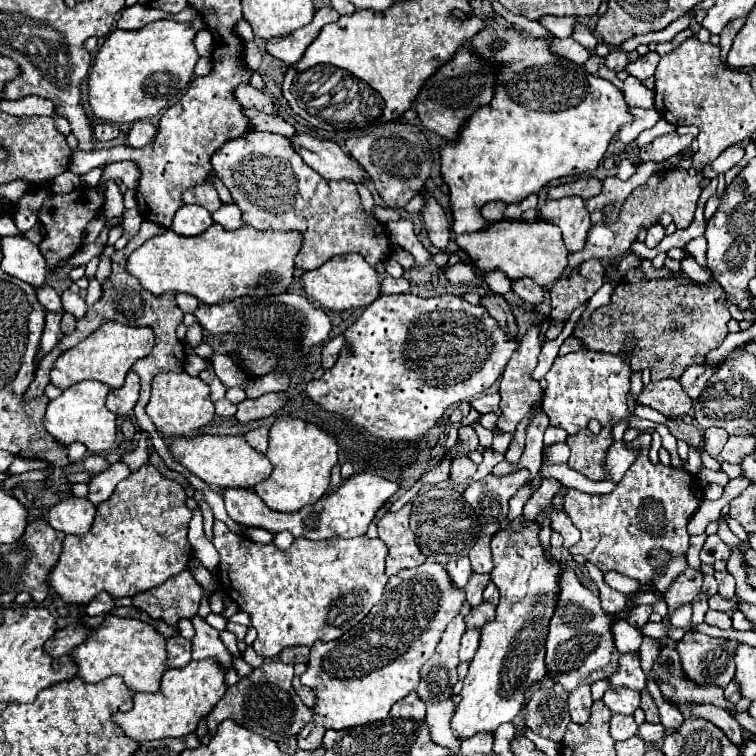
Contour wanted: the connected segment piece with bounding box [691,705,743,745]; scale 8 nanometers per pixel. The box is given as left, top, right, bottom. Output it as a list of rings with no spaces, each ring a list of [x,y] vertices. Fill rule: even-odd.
[[[693,705],[691,707],[691,715],[693,717],[703,717],[703,719],[709,719],[711,723],[715,723],[735,745],[743,745],[743,729],[741,725],[725,711],[725,709],[719,709],[719,707],[709,707],[709,705]]]

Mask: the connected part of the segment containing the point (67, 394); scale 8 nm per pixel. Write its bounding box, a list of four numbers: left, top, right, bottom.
[43,381,117,453]

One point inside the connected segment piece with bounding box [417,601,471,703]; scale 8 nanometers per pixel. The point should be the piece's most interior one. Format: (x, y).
(437, 675)

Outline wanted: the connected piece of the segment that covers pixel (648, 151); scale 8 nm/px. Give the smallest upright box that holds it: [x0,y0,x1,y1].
[641,133,693,161]

